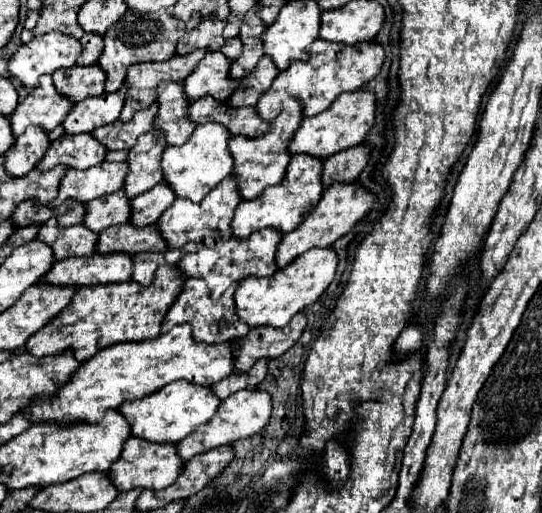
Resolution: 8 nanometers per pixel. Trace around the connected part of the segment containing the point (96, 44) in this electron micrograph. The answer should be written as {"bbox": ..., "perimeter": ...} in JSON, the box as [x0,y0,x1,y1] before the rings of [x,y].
{"bbox":[76,33,104,65],"perimeter":[[[84,33],[84,37],[80,39],[82,43],[82,55],[78,57],[76,65],[94,65],[96,57],[100,57],[100,49],[104,47],[102,37],[96,37],[96,33]]]}

